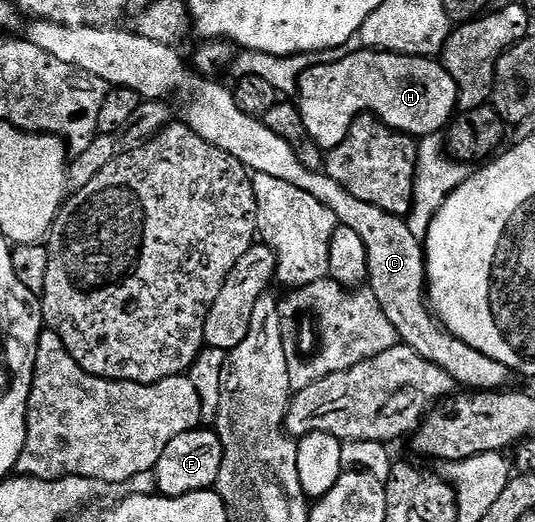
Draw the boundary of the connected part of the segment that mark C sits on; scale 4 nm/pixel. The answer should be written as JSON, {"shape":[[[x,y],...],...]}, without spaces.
{"shape":[[[34,20],[29,25],[30,27],[24,34],[25,41],[36,44],[36,48],[44,48],[44,52],[48,52],[48,56],[56,56],[56,60],[62,61],[63,64],[72,64],[76,68],[104,80],[107,87],[132,89],[133,92],[139,94],[142,100],[166,100],[169,94],[174,94],[178,90],[179,96],[186,101],[182,106],[182,114],[180,114],[181,121],[190,126],[192,132],[196,132],[196,136],[200,136],[204,140],[208,140],[208,144],[236,156],[236,160],[240,160],[240,164],[254,174],[276,176],[276,180],[285,180],[288,184],[296,184],[296,188],[316,196],[316,200],[320,200],[338,217],[341,225],[356,228],[360,240],[364,240],[364,248],[368,250],[366,282],[376,298],[380,300],[380,305],[385,315],[388,316],[388,320],[396,328],[401,345],[412,348],[412,352],[424,356],[424,360],[436,364],[436,368],[444,368],[444,372],[448,372],[448,376],[452,376],[454,383],[467,391],[498,392],[507,385],[505,382],[512,378],[512,371],[507,366],[500,364],[500,360],[492,360],[492,356],[484,356],[484,352],[476,352],[476,348],[472,348],[468,344],[464,344],[464,340],[452,336],[446,331],[445,326],[434,317],[433,310],[427,305],[426,252],[420,239],[412,234],[405,217],[384,212],[384,208],[376,208],[376,204],[364,204],[364,200],[356,200],[356,196],[352,196],[352,192],[340,188],[340,184],[336,184],[336,180],[329,178],[326,173],[304,168],[304,164],[300,164],[300,160],[296,160],[296,152],[292,152],[292,148],[288,148],[287,142],[280,140],[280,136],[276,136],[276,132],[272,132],[272,128],[268,128],[265,121],[240,112],[240,108],[236,108],[233,93],[227,87],[225,90],[220,83],[210,82],[214,80],[195,72],[188,65],[188,62],[188,67],[186,67],[185,60],[177,54],[179,51],[175,47],[152,44],[152,40],[144,40],[144,36],[140,36],[133,29],[113,30],[115,27],[110,24],[104,26],[65,26],[55,22]]]}

